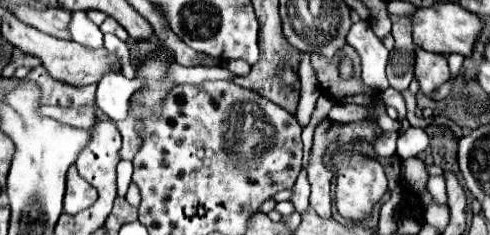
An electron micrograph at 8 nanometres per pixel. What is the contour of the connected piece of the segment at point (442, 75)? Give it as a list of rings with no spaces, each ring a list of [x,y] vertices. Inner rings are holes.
[[[424,49],[416,51],[416,79],[420,81],[422,93],[432,99],[436,89],[450,79],[448,61],[440,53],[430,53]]]

